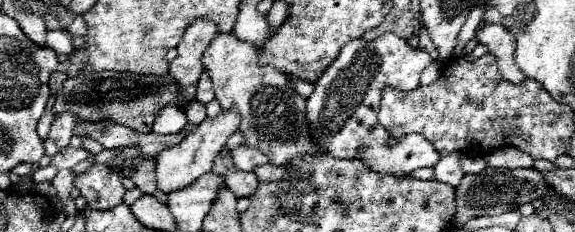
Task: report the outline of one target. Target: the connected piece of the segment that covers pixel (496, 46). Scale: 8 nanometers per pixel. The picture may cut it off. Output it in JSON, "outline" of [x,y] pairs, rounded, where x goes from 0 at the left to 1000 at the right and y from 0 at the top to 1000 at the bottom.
{"outline":[[[843,108],[830,134],[833,185],[850,203],[850,228],[864,246],[875,341],[889,358],[910,358],[917,332],[896,272],[896,159],[875,108]]]}

